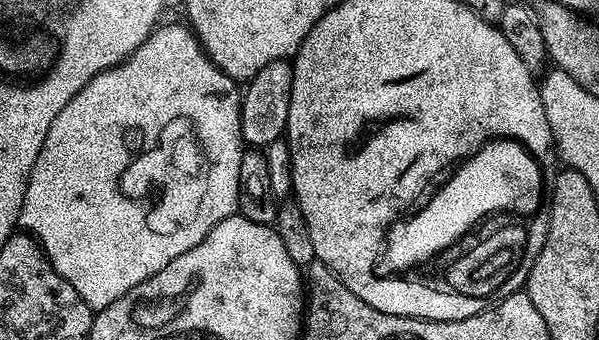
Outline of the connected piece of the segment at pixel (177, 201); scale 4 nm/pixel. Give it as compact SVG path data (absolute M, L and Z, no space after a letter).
M161 23L124 61L95 74L59 111L59 115L55 115L25 184L19 225L22 230L37 238L49 262L53 264L53 270L67 279L71 287L75 287L77 294L89 304L90 309L106 309L108 305L115 303L115 299L131 291L131 287L143 283L143 279L155 275L155 271L163 271L163 267L167 267L171 259L183 255L183 251L191 251L191 247L195 247L209 234L211 227L238 212L239 163L243 152L241 98L238 82L232 81L212 61L188 24Z

